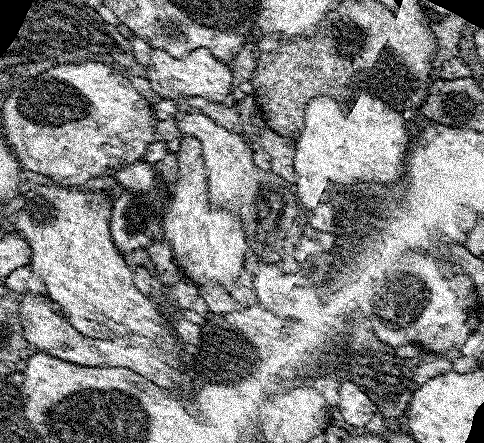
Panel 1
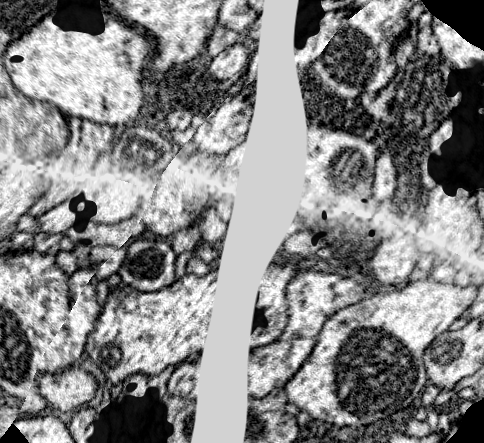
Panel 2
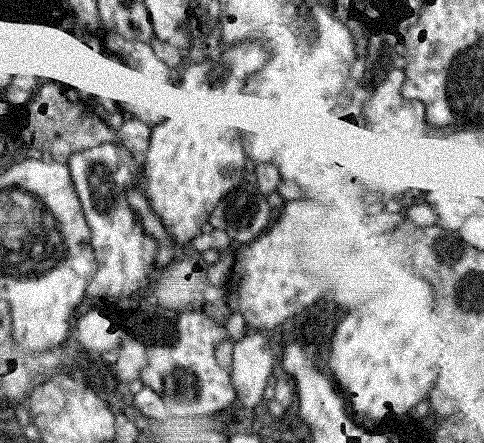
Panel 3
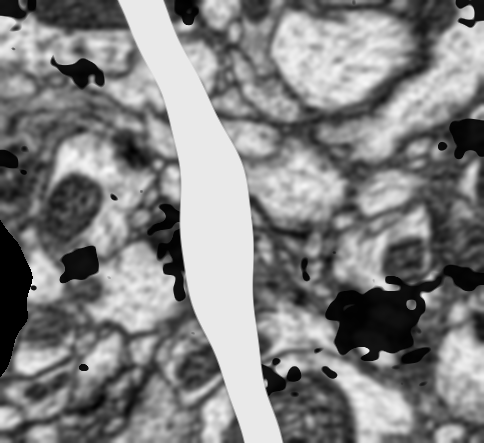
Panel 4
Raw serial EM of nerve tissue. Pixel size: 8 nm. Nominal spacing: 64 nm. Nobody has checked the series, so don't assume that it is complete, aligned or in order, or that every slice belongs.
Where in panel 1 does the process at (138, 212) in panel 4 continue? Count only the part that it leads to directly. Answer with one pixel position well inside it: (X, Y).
(139, 176)

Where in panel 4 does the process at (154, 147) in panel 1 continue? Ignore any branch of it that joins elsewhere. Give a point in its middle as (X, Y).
(150, 198)

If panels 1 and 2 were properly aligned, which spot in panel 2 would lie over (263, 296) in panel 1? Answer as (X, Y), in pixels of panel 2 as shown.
(219, 145)

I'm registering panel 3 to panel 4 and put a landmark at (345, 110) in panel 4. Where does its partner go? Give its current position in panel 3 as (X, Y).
(336, 345)

